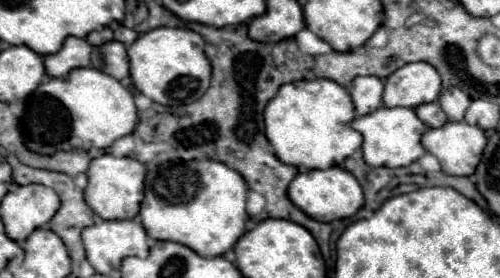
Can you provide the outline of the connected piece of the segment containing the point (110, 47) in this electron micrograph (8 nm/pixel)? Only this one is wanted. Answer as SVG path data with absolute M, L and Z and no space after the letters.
M113 40L113 42L105 42L97 48L93 48L91 66L117 80L127 78L129 76L129 58L127 58L125 46L117 40Z

